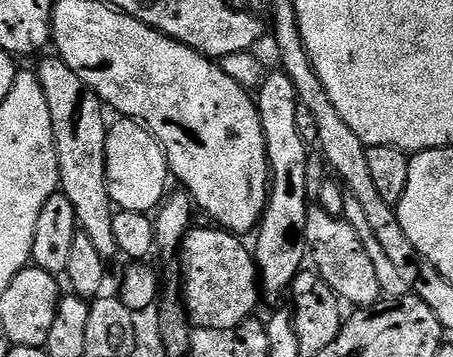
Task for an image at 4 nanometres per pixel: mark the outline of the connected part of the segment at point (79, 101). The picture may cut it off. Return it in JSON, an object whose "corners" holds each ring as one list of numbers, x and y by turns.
{"corners":[[51,58,36,68,40,86,44,86,44,98,48,98,48,110,52,114,52,134,58,155,58,183,61,195,72,202,81,235,92,238,92,246,107,262,119,259,116,237,112,235,114,203,108,194,108,174,106,173,106,133,107,113,102,99,93,92,63,60]]}

